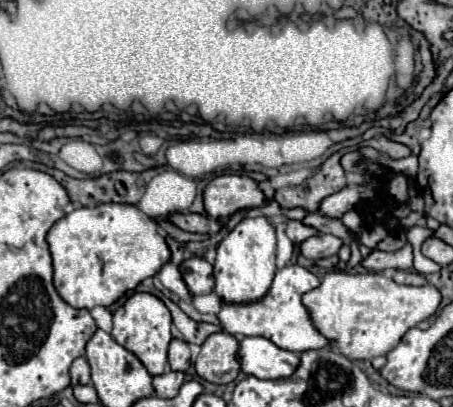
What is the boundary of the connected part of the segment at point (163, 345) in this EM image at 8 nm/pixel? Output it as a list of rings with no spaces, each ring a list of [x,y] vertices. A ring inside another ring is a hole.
[[[134,293],[116,309],[112,337],[118,345],[132,351],[142,361],[146,371],[154,377],[154,375],[162,375],[166,371],[168,347],[172,341],[170,327],[172,327],[170,311],[158,297],[154,297],[150,293]]]

